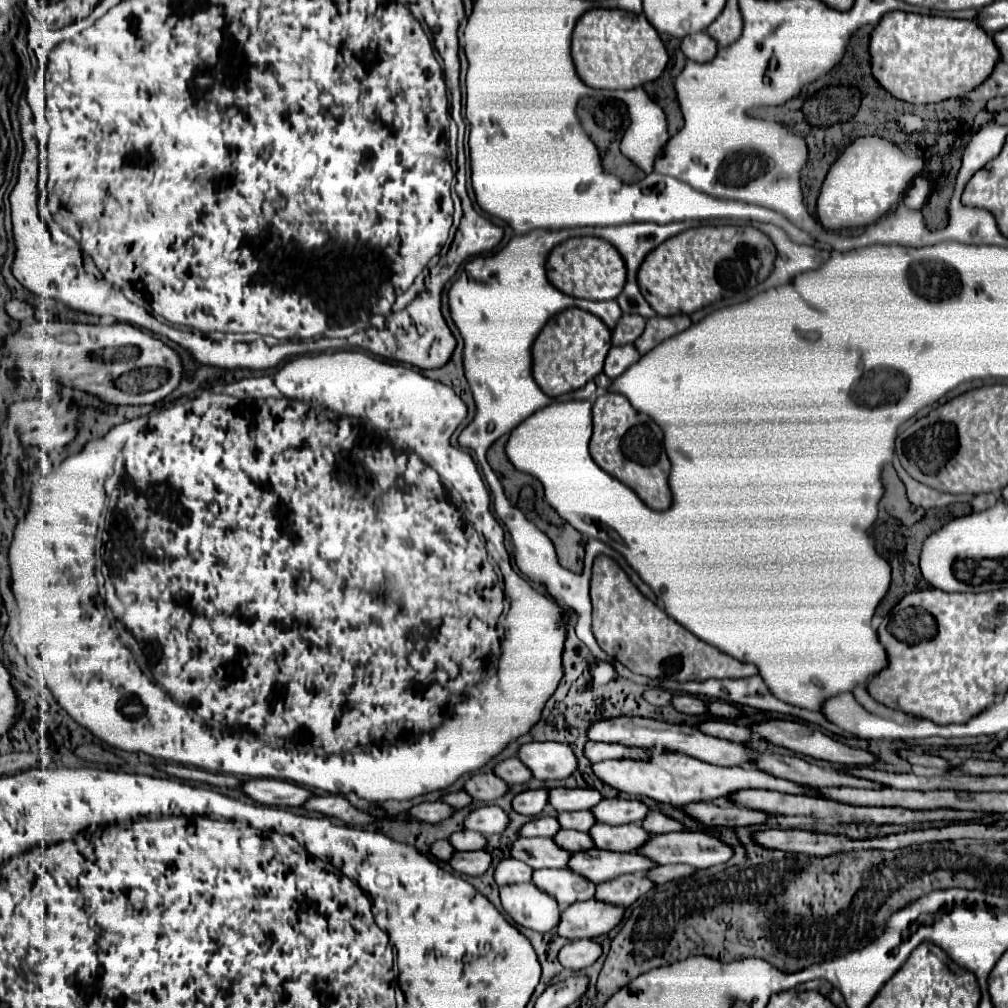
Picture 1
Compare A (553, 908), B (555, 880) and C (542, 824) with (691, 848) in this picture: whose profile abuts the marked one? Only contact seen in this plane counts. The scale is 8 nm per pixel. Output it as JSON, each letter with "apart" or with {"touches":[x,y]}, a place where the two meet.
{"A":"apart","B":"apart","C":"apart"}

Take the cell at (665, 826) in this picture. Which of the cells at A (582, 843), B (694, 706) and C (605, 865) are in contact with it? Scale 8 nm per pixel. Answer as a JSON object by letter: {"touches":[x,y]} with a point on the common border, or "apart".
{"A":"apart","B":"apart","C":"apart"}

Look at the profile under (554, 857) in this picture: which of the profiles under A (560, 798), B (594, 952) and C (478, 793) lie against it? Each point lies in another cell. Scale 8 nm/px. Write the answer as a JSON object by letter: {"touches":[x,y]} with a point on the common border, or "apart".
{"A":"apart","B":"apart","C":"apart"}

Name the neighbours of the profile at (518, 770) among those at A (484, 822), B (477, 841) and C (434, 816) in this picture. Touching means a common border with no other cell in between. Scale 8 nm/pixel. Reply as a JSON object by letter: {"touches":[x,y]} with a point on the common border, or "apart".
{"A":"apart","B":"apart","C":"apart"}

